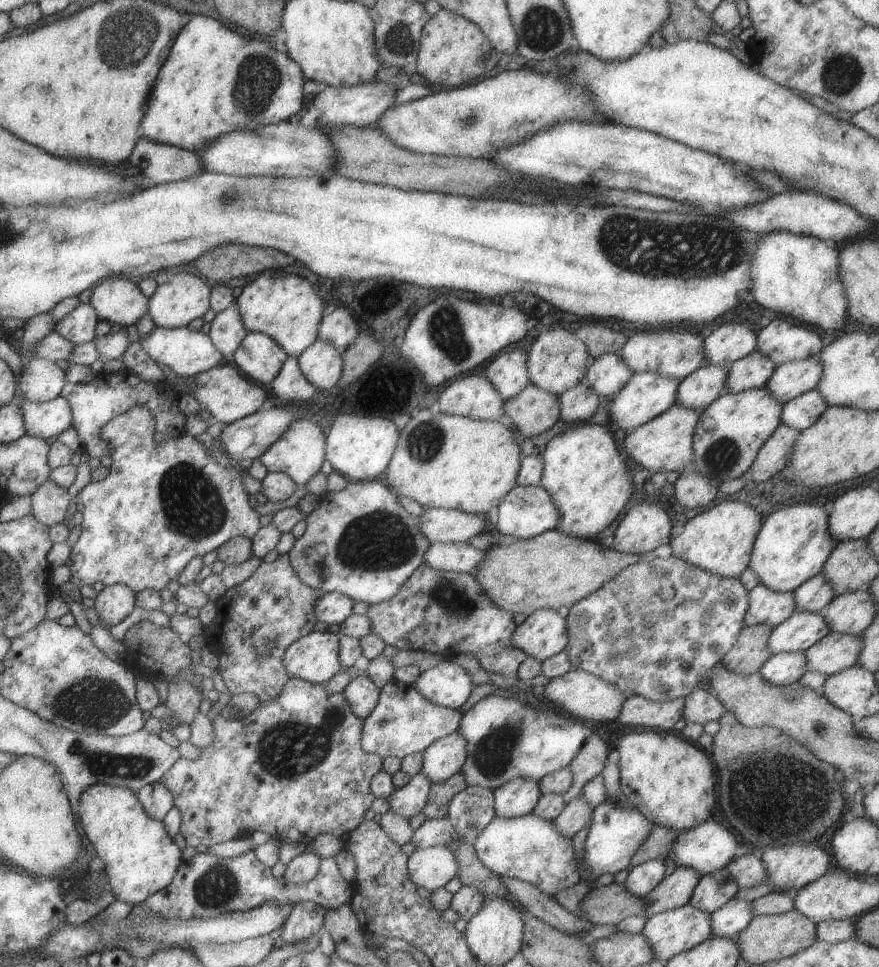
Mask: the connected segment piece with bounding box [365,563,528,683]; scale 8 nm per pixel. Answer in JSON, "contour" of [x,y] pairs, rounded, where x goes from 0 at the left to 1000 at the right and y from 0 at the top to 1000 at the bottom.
{"contour":[[[480,582],[468,595],[462,602],[455,607],[455,610],[440,622],[435,622],[431,624],[422,625],[419,628],[419,633],[415,635],[420,642],[422,643],[422,654],[425,657],[430,657],[439,666],[451,668],[453,673],[456,672],[487,672],[487,674],[498,674],[498,676],[504,676],[507,679],[515,679],[522,676],[537,676],[542,679],[542,683],[547,687],[548,699],[552,697],[570,697],[573,699],[579,706],[584,706],[589,702],[589,694],[592,688],[601,680],[595,672],[588,671],[581,665],[582,655],[586,653],[588,646],[585,644],[584,638],[586,635],[580,632],[575,632],[573,630],[567,629],[552,613],[548,612],[542,597],[537,593],[520,593],[516,590],[499,590],[498,588],[491,587],[482,582]]]}

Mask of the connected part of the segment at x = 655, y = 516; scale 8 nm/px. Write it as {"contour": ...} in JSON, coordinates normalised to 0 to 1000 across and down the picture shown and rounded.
{"contour":[[[737,519],[726,521],[708,536],[694,567],[704,572],[719,572],[720,574],[742,571],[742,569],[746,569],[753,563],[762,563],[765,555],[762,548],[765,548],[765,545],[762,534],[751,525],[751,521],[738,521]]]}

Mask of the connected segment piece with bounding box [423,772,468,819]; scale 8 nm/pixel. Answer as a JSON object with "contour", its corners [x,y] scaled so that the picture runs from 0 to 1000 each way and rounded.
{"contour":[[[523,798],[514,801],[510,807],[491,810],[482,835],[486,847],[502,847],[509,844],[509,838],[518,821],[532,813],[529,802]]]}

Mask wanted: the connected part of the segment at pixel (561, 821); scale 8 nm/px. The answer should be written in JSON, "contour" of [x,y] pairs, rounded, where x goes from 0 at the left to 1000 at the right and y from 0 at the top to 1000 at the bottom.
{"contour":[[[661,820],[642,835],[642,838],[629,848],[629,853],[637,863],[650,868],[672,850],[675,836]]]}

